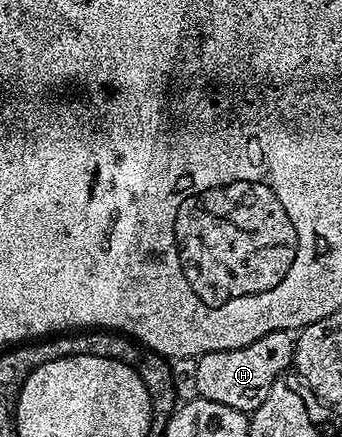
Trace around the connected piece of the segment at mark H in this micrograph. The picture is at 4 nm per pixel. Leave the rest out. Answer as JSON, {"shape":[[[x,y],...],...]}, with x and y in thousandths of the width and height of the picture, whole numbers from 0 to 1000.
{"shape":[[[787,760],[772,773],[749,773],[725,792],[702,792],[678,801],[632,801],[599,805],[576,817],[573,838],[576,890],[582,908],[620,920],[643,920],[643,929],[678,929],[678,938],[737,947],[784,911],[784,892],[860,828],[863,771],[848,760]]]}

